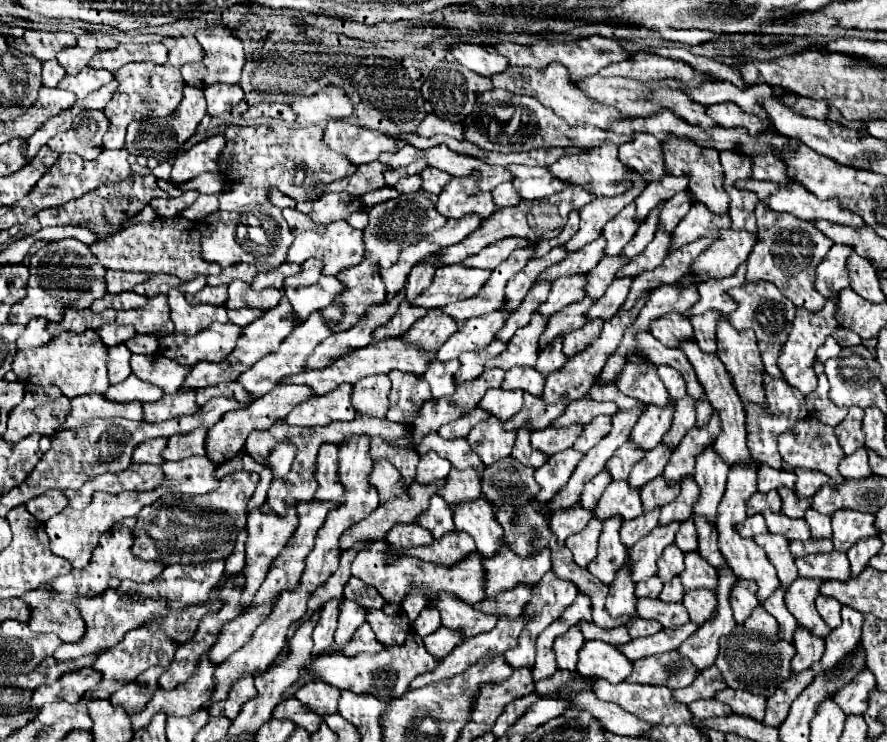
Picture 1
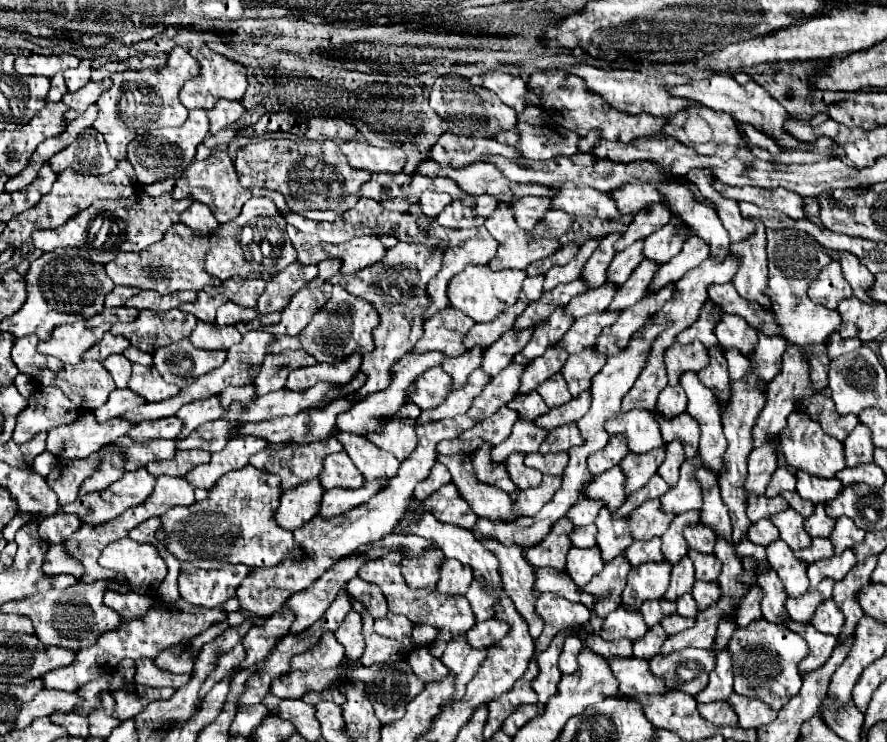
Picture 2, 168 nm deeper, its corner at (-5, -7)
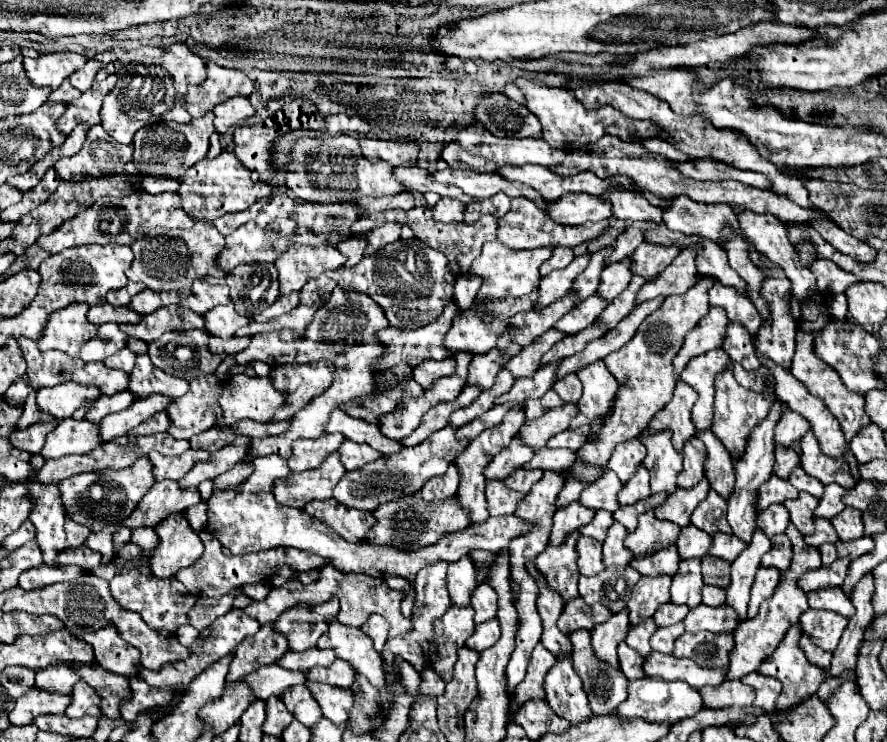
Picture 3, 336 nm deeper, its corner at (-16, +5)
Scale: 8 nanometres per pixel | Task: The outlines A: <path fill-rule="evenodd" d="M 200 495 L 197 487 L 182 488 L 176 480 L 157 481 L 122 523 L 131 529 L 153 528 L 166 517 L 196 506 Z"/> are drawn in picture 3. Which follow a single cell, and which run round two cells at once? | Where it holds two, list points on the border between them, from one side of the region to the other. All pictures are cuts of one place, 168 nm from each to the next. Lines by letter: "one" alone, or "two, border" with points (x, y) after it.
A: one

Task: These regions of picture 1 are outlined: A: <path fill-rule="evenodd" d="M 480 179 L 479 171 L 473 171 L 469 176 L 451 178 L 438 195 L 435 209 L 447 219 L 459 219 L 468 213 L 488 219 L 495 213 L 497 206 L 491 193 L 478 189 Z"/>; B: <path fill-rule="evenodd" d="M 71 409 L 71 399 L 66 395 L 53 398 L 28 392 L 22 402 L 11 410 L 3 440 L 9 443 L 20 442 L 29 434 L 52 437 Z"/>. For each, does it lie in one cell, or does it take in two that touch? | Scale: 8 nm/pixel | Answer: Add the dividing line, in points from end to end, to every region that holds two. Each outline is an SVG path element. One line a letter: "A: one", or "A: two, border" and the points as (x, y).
A: one
B: one

